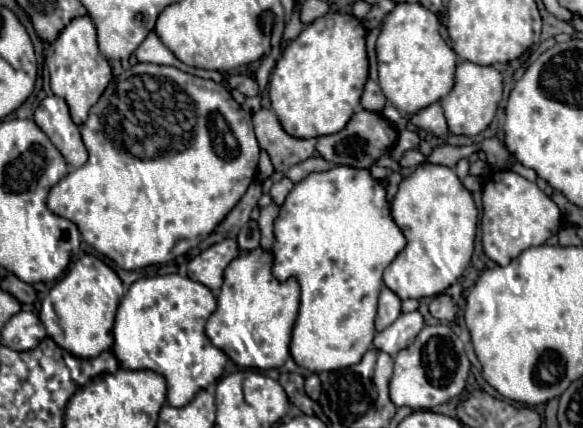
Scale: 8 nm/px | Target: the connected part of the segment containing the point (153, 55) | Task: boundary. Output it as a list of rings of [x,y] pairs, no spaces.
[[[152,31],[146,41],[138,47],[136,51],[136,57],[138,61],[146,61],[146,63],[156,63],[156,65],[172,65],[184,73],[190,73],[190,75],[196,75],[196,77],[204,77],[204,79],[214,79],[214,73],[212,71],[206,71],[206,69],[196,69],[196,67],[190,67],[190,65],[184,65],[182,61],[178,61],[174,57],[174,53],[170,53],[162,41],[156,37],[156,33]]]

